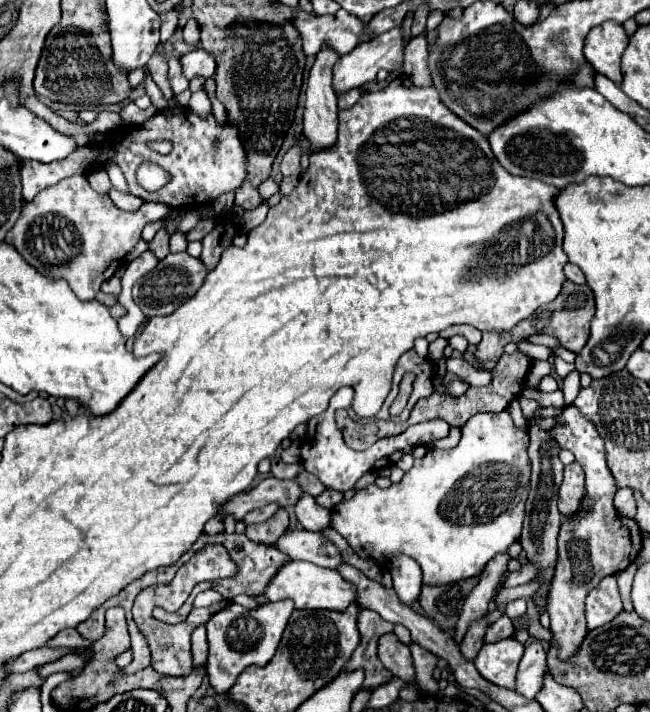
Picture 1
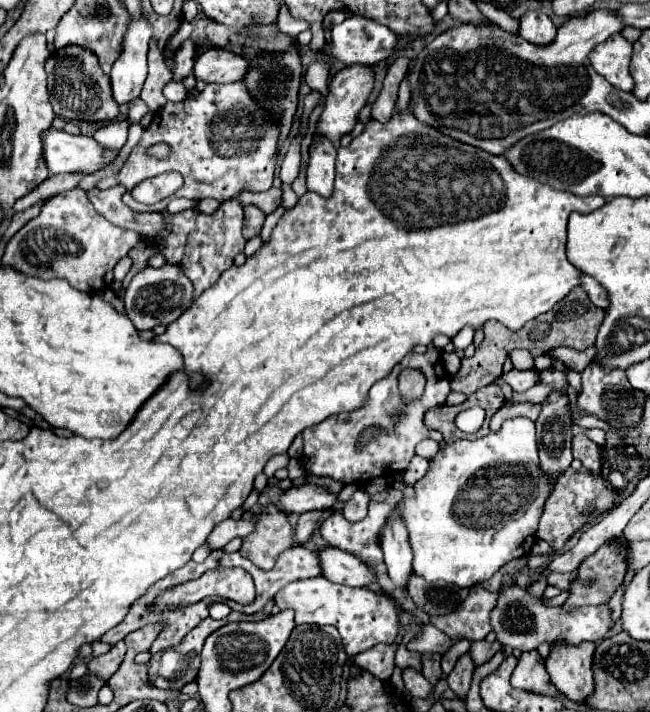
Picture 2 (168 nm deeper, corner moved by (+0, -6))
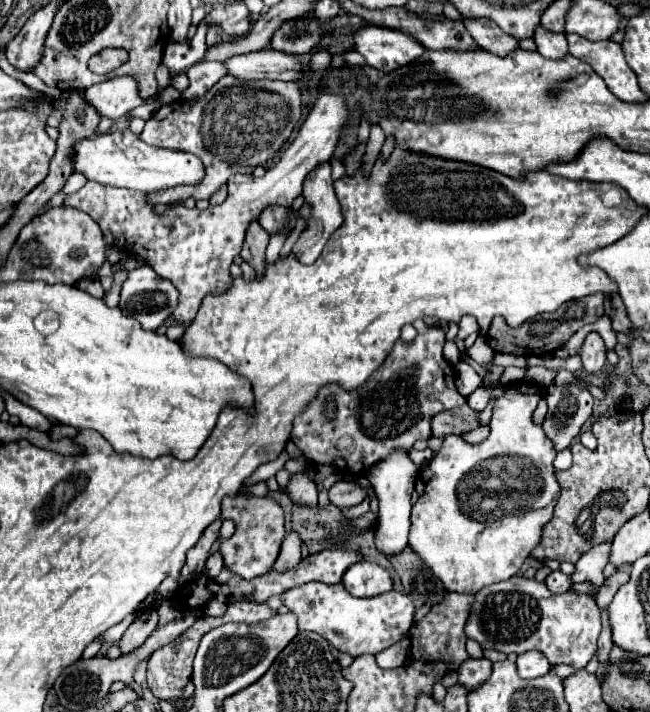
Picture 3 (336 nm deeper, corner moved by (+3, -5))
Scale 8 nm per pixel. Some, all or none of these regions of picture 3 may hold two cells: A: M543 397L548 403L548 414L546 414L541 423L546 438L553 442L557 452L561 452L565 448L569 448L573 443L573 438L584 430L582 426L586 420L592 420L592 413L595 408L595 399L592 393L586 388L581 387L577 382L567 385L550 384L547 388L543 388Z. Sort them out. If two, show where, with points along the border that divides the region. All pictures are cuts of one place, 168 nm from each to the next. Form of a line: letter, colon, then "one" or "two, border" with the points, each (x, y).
A: one

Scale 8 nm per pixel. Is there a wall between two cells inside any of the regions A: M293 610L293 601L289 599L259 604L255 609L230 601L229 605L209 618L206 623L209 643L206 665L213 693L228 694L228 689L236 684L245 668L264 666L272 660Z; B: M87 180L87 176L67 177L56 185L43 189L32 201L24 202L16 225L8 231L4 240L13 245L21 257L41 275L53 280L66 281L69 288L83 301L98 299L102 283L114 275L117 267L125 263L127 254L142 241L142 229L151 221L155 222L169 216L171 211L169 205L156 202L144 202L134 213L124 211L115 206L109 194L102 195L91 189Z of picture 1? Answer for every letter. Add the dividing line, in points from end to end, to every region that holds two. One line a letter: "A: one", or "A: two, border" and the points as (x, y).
A: one
B: one

